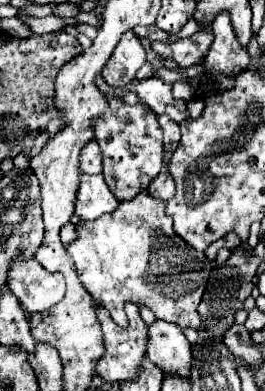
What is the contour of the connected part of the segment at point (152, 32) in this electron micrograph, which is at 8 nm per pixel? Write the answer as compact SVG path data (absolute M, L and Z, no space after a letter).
M139 26L139 28L133 28L133 32L139 30L139 38L145 38L145 40L165 40L169 34L159 30L157 26Z

